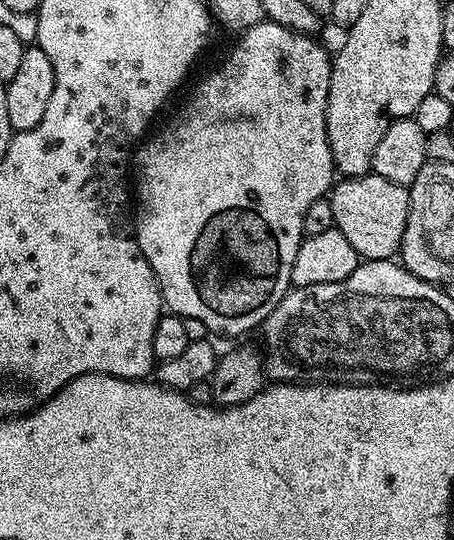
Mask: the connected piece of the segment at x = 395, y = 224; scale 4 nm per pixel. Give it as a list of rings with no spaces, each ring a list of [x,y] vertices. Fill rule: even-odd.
[[[368,173],[340,178],[332,186],[329,198],[333,205],[334,230],[343,234],[360,257],[364,260],[390,259],[398,252],[409,217],[411,192],[408,188]]]

